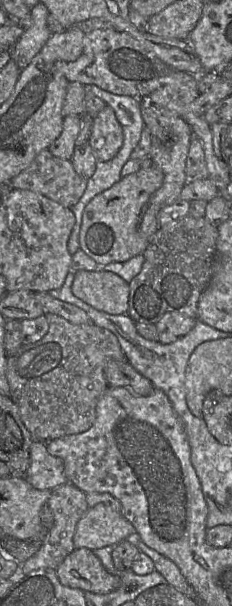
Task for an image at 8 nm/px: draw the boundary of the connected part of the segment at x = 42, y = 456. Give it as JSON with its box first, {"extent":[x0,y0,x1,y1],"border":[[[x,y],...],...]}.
{"extent":[26,440,68,491],"border":[[[35,440],[30,446],[30,466],[26,480],[38,490],[49,491],[68,482],[62,459],[51,455],[42,441]]]}

